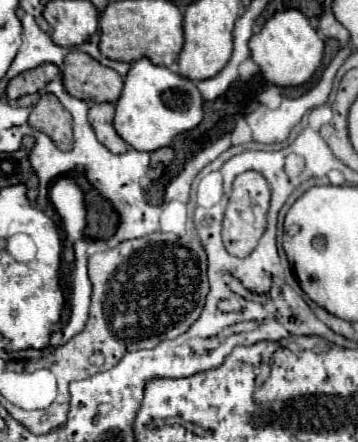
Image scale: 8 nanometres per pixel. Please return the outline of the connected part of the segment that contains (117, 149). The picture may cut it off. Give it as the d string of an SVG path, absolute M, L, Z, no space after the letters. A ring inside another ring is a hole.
M93 104L89 108L89 124L91 128L95 130L99 142L109 148L113 154L123 154L129 150L127 142L115 132L113 128L113 114L115 114L115 108L113 104Z

